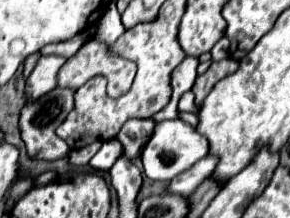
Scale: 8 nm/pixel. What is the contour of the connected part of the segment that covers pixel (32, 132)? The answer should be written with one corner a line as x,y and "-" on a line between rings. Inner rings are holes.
55,87
53,91
49,91
47,95
35,99
35,101
29,101
23,109
21,109
21,121
19,121
19,127
21,127
21,139
27,147
27,153
31,159
45,159
45,161
55,161
55,159
61,159
61,157
67,157
69,155
69,147
63,139
57,137
55,129
65,121
65,117
71,113
73,109
73,95
75,95
75,89
61,89
61,87

